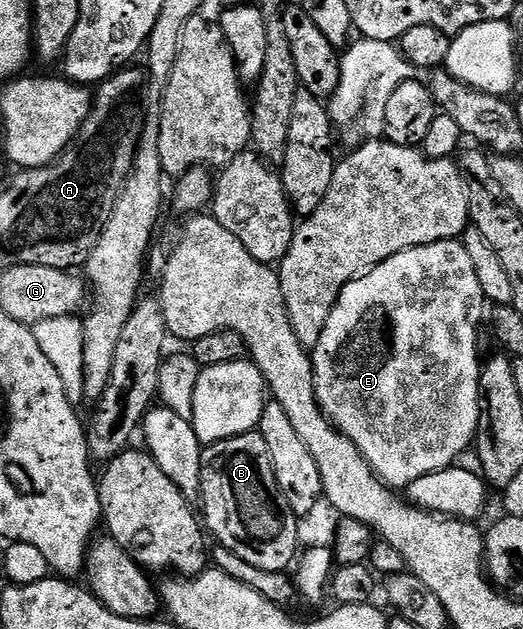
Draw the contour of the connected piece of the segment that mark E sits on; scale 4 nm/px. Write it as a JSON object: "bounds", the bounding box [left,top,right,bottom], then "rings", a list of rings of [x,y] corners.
{"bounds":[311,239,486,489],"rings":[[[447,239],[430,245],[422,245],[414,249],[406,249],[402,253],[394,253],[377,267],[371,267],[364,274],[351,279],[342,289],[326,325],[322,329],[322,337],[311,348],[312,372],[314,373],[314,389],[316,399],[324,411],[324,416],[331,421],[360,451],[360,455],[372,466],[372,472],[393,489],[407,489],[418,477],[426,477],[426,473],[441,471],[453,466],[464,450],[473,446],[480,416],[480,322],[485,322],[486,300],[482,293],[482,285],[478,285],[478,276],[474,274],[474,264],[470,262],[470,253],[466,253],[463,242]]]}

